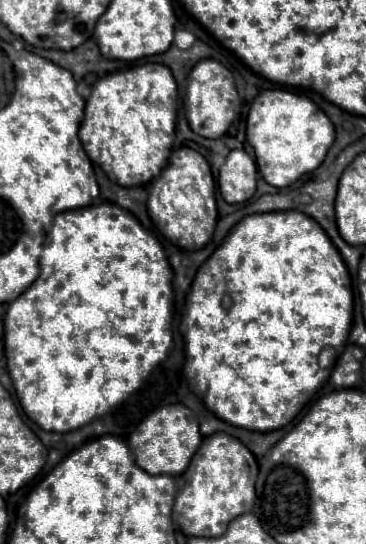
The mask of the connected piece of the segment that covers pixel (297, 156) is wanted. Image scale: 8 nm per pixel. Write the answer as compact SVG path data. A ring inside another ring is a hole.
M266 89L252 101L248 125L242 120L235 137L242 143L248 139L254 147L258 171L266 183L288 187L302 175L320 167L334 143L334 125L310 97L287 89Z

